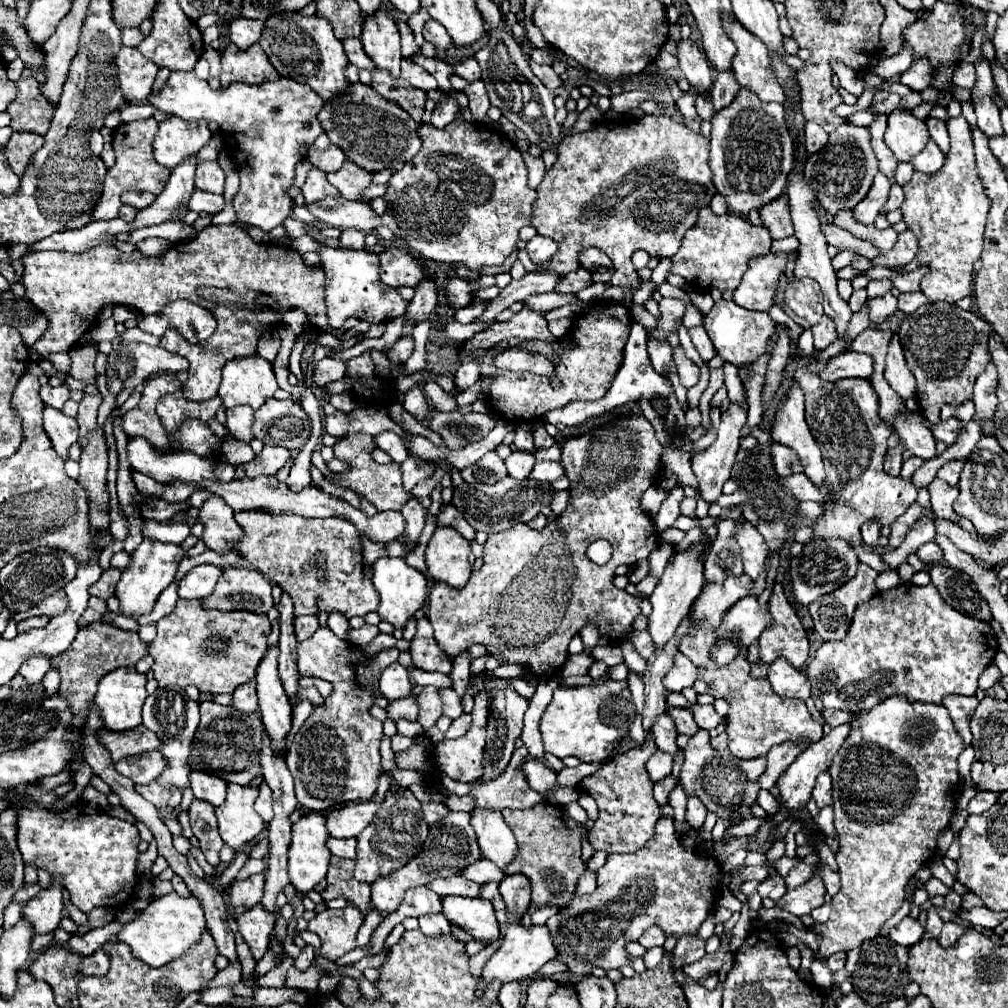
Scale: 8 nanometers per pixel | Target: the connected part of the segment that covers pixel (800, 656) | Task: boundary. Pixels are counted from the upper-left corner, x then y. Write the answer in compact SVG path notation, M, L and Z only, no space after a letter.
M775 582L773 594L769 598L769 612L773 624L759 636L759 654L765 664L777 658L787 658L795 668L803 668L809 658L807 632L783 594L783 586Z

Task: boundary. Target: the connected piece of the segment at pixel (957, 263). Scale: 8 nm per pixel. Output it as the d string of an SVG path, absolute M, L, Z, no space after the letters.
M963 116L947 122L951 150L945 166L935 174L915 172L909 184L903 186L905 202L901 206L903 222L919 240L917 260L927 268L921 280L921 292L931 300L957 300L973 292L973 264L983 248L983 228L989 212L989 198L983 194L981 180L975 170L971 128Z

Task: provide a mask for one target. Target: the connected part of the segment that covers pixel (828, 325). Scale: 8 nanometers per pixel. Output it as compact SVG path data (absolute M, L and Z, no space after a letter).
M823 316L821 322L815 324L811 330L813 330L813 340L815 340L815 350L825 350L829 344L837 340L835 322L829 316Z

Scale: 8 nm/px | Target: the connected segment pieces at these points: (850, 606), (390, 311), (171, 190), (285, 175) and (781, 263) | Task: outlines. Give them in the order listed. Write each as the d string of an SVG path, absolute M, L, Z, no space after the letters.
M859 562L857 574L855 574L845 586L837 588L837 590L831 592L831 594L825 594L825 596L817 598L815 602L811 602L809 612L811 612L811 618L813 618L813 622L815 622L815 632L817 632L825 642L829 642L829 640L843 640L843 638L845 638L855 608L857 608L859 604L871 600L871 598L877 594L875 578L877 578L877 572L875 572L873 568L869 568L867 564Z
M319 248L321 266L325 273L325 304L331 328L341 328L349 316L365 320L369 324L385 324L405 314L407 300L391 286L385 286L379 278L379 256L365 250L341 250L341 248Z
M191 156L187 158L187 162L175 166L175 170L171 170L165 190L157 196L153 206L145 208L143 212L139 210L135 222L131 224L131 230L145 228L151 224L161 224L167 220L183 220L187 212L181 210L181 204L189 200L191 192L195 190L193 186L195 168L197 168L197 156Z
M171 72L159 94L151 92L147 102L181 120L217 122L219 128L229 134L227 144L233 144L229 152L239 164L241 178L241 188L233 198L241 224L251 224L269 232L291 214L293 200L285 190L293 184L295 164L323 132L317 120L323 100L309 86L293 82L291 78L279 78L259 86L235 82L229 88L211 90L207 80L197 78L195 72Z
M797 252L791 254L767 254L755 258L749 264L749 270L743 274L741 284L733 292L733 302L745 310L767 312L773 304L775 288L783 276L787 260L797 260Z

